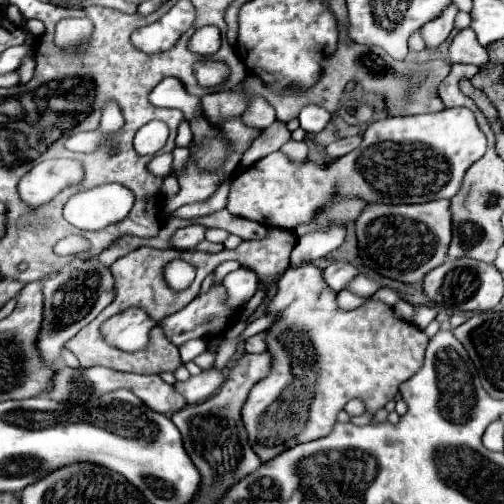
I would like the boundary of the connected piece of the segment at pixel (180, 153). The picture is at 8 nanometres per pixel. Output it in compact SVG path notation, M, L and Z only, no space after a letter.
M174 148L174 164L172 164L172 168L174 168L174 174L176 176L180 176L184 170L182 170L182 166L186 166L186 162L188 162L188 156L190 156L190 150L188 148Z

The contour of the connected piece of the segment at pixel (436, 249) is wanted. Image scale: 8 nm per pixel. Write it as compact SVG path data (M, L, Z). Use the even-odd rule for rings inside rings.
M432 200L426 204L366 204L356 218L358 256L364 266L380 276L414 284L432 268L444 262L452 238L450 232L450 200ZM386 228L386 232L384 232ZM378 242L378 248L376 248Z

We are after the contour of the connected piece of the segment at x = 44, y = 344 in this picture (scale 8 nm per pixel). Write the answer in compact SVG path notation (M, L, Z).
M96 258L86 260L78 266L62 268L58 274L44 280L44 322L38 336L38 350L46 364L52 364L60 358L62 346L92 322L110 302L114 300L114 276L108 266Z

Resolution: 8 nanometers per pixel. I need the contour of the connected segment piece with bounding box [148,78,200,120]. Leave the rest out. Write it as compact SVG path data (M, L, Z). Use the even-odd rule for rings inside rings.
M164 78L158 86L154 86L148 100L150 100L150 104L154 104L158 108L182 110L186 120L192 120L194 114L200 110L200 100L190 96L178 78Z

